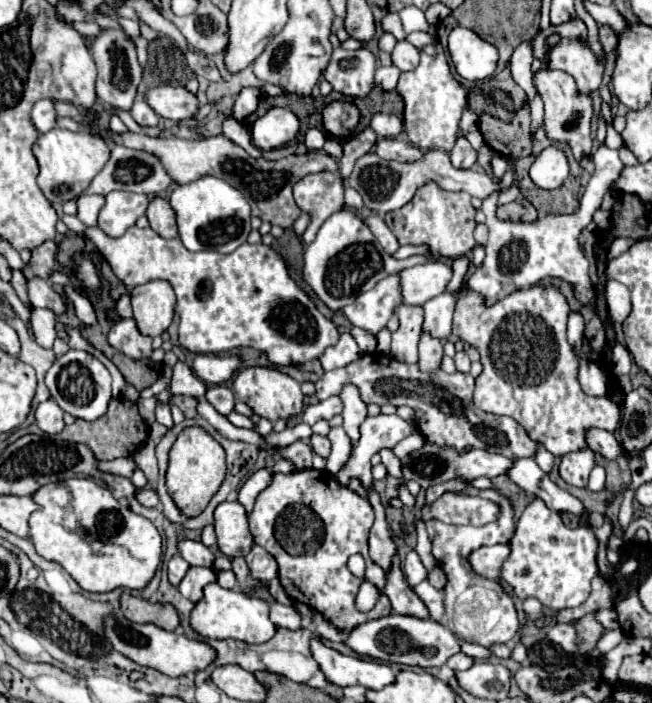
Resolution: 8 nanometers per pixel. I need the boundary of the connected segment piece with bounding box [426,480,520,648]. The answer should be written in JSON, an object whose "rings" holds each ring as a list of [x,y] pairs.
{"rings":[[[450,480],[450,482],[430,486],[426,490],[426,504],[436,502],[436,498],[440,498],[444,492],[476,494],[480,498],[492,500],[500,508],[498,520],[494,520],[488,526],[448,526],[448,524],[434,520],[434,518],[426,522],[428,536],[432,542],[432,554],[438,560],[440,568],[448,576],[448,584],[444,588],[444,592],[446,592],[446,626],[460,640],[466,640],[466,642],[474,642],[474,644],[480,644],[486,648],[492,644],[498,644],[498,642],[506,644],[514,638],[514,634],[520,628],[518,614],[514,608],[514,600],[502,590],[502,586],[498,582],[492,582],[492,580],[476,574],[468,562],[468,554],[472,554],[472,550],[478,550],[484,544],[508,544],[510,542],[510,538],[514,534],[512,506],[496,490],[476,490],[476,488],[470,488],[466,482],[460,482],[460,480]]]}

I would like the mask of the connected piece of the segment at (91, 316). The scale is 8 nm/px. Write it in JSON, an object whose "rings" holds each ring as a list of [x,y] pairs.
{"rings":[[[64,286],[64,298],[74,306],[76,316],[80,318],[80,322],[84,325],[94,325],[97,322],[96,312],[92,302],[82,296],[76,288],[72,286]]]}

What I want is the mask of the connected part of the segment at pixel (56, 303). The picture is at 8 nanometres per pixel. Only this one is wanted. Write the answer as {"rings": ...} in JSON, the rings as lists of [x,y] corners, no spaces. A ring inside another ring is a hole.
{"rings":[[[30,278],[28,280],[28,298],[32,306],[38,308],[50,308],[54,314],[64,312],[64,298],[48,284],[44,278]]]}

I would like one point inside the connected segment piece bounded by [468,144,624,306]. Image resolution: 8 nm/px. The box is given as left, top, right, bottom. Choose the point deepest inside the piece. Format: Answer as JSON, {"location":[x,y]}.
{"location":[518,254]}

